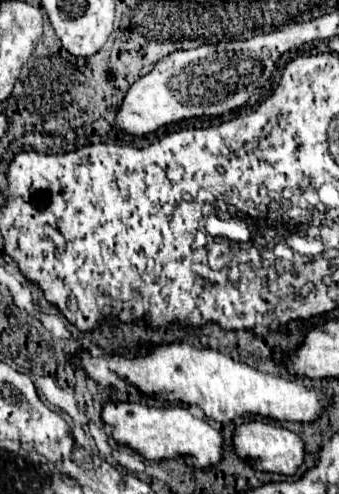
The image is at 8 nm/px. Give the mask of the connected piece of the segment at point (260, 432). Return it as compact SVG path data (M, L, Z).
M250 422L250 424L238 426L234 432L234 446L236 446L238 454L244 460L248 460L256 470L276 472L276 474L284 474L284 476L294 476L298 466L306 458L304 440L298 434L294 434L282 426L272 426L268 422Z

